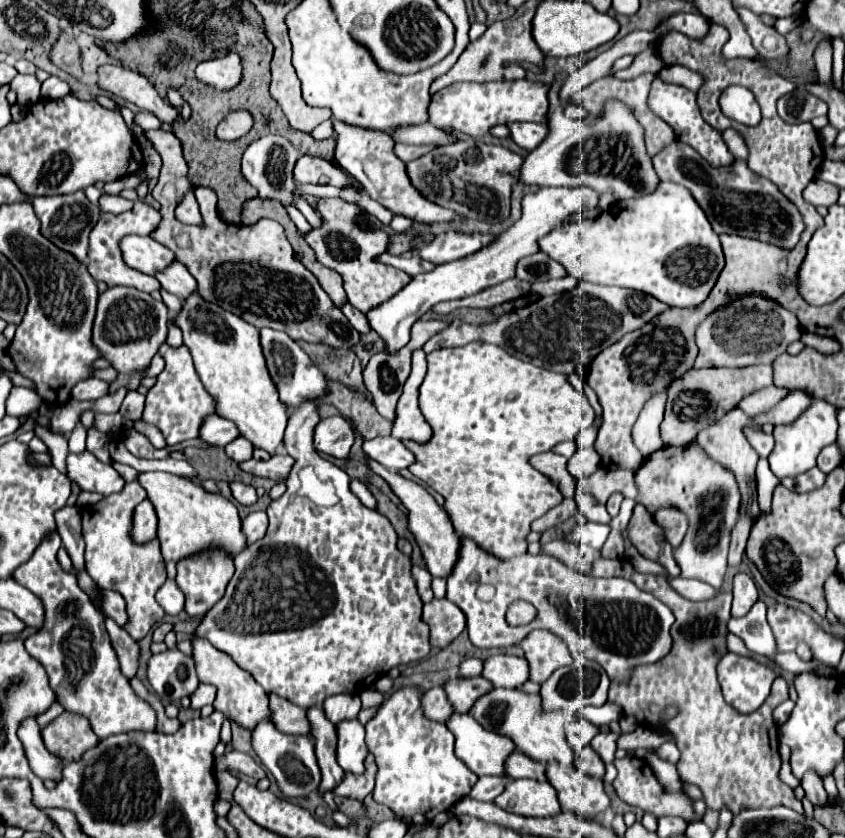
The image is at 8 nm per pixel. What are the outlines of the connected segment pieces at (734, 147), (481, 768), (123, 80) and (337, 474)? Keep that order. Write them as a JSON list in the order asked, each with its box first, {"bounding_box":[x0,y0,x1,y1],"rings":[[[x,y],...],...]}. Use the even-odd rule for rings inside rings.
[{"bounding_box":[722,130,748,160],"rings":[[[726,130],[726,132],[722,132],[722,136],[724,136],[724,142],[728,144],[728,148],[736,160],[748,160],[746,142],[742,140],[742,136],[736,130]]]},{"bounding_box":[446,714,516,776],"rings":[[[452,714],[446,726],[456,738],[456,756],[462,758],[476,776],[504,774],[508,754],[516,750],[512,738],[484,730],[470,714]]]},{"bounding_box":[98,64,178,124],"rings":[[[112,64],[100,66],[98,76],[100,76],[100,80],[98,80],[100,88],[108,90],[110,94],[154,114],[164,124],[176,122],[178,110],[158,96],[156,88],[152,86],[152,82],[146,76],[132,72],[130,68],[112,66]]]},{"bounding_box":[194,402,430,710],"rings":[[[302,402],[296,410],[290,410],[284,450],[296,464],[286,480],[288,490],[270,502],[266,510],[270,518],[266,536],[234,558],[236,572],[224,598],[204,614],[194,630],[194,638],[204,638],[218,650],[230,654],[268,694],[290,700],[304,710],[322,706],[322,702],[334,694],[360,694],[390,668],[416,662],[430,652],[430,630],[428,624],[422,622],[422,600],[412,576],[412,558],[398,550],[398,534],[390,520],[378,510],[366,508],[350,492],[348,474],[316,452],[312,434],[318,422],[320,414],[314,402]],[[308,464],[316,468],[316,474],[334,482],[336,496],[340,498],[338,504],[326,508],[298,496],[298,472]]]}]

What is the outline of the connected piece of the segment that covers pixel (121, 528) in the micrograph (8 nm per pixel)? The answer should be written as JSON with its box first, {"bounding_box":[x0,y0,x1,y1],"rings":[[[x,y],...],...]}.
{"bounding_box":[82,482,166,640],"rings":[[[130,482],[120,494],[110,494],[96,504],[88,504],[82,508],[82,534],[86,542],[86,572],[100,588],[116,590],[124,596],[128,608],[128,622],[124,630],[132,634],[132,638],[140,640],[148,634],[152,626],[156,626],[164,610],[156,602],[154,594],[166,582],[166,566],[160,554],[160,540],[136,544],[132,538],[132,514],[140,500],[146,498],[146,490],[138,482]]]}

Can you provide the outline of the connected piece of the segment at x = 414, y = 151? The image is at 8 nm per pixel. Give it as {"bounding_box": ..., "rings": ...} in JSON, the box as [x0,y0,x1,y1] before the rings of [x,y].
{"bounding_box":[394,144,432,162],"rings":[[[396,144],[396,148],[394,148],[396,156],[400,160],[404,160],[404,162],[410,162],[414,158],[420,158],[420,156],[428,154],[430,150],[432,150],[432,146],[406,146],[406,144]]]}

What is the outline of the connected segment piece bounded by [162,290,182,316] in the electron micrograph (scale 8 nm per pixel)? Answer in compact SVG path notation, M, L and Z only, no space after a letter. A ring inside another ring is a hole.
M162 290L162 300L164 300L164 304L168 306L168 310L170 310L170 316L176 316L176 314L180 312L180 306L182 306L182 300L178 300L176 296L168 294L166 290Z

